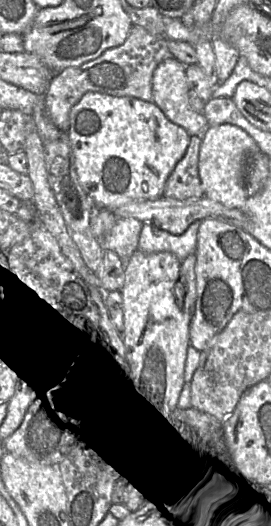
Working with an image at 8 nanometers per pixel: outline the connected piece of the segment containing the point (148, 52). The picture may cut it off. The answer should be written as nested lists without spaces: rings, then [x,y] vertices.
[[[133,25],[121,46],[108,49],[98,58],[79,67],[70,67],[56,72],[44,96],[51,121],[62,132],[68,132],[71,110],[88,92],[114,97],[134,97],[154,102],[152,89],[154,71],[161,62],[173,58],[167,40],[166,37],[155,36],[144,28]]]

